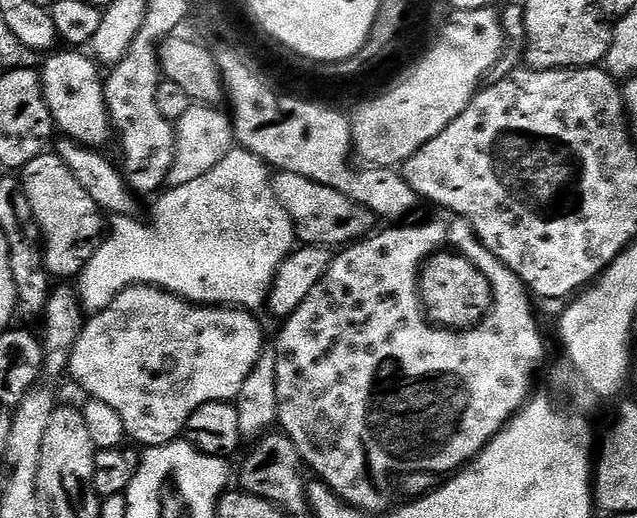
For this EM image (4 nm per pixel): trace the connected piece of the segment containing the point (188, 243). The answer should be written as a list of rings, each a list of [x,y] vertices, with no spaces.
[[[241,146],[235,147],[208,174],[196,178],[196,182],[171,187],[158,198],[158,217],[151,224],[134,216],[109,217],[108,231],[76,284],[83,313],[104,310],[108,302],[137,284],[162,288],[199,306],[258,310],[269,301],[274,276],[286,257],[295,251],[296,237],[290,215],[275,192],[271,169],[260,157]]]

